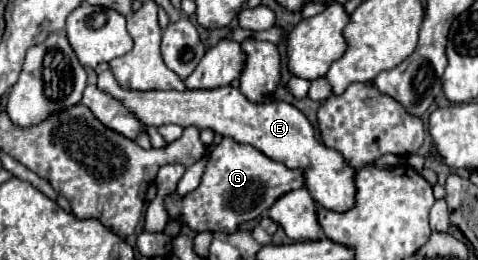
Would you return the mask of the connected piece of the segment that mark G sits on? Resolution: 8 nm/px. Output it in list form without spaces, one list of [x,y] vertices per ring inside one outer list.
[[[225,137],[213,151],[205,173],[201,177],[201,185],[179,199],[171,195],[167,199],[167,211],[171,219],[179,219],[195,231],[227,231],[233,233],[245,221],[267,213],[277,197],[291,189],[305,187],[303,169],[289,169],[283,163],[277,163],[265,157],[251,145],[239,145],[233,139]]]

